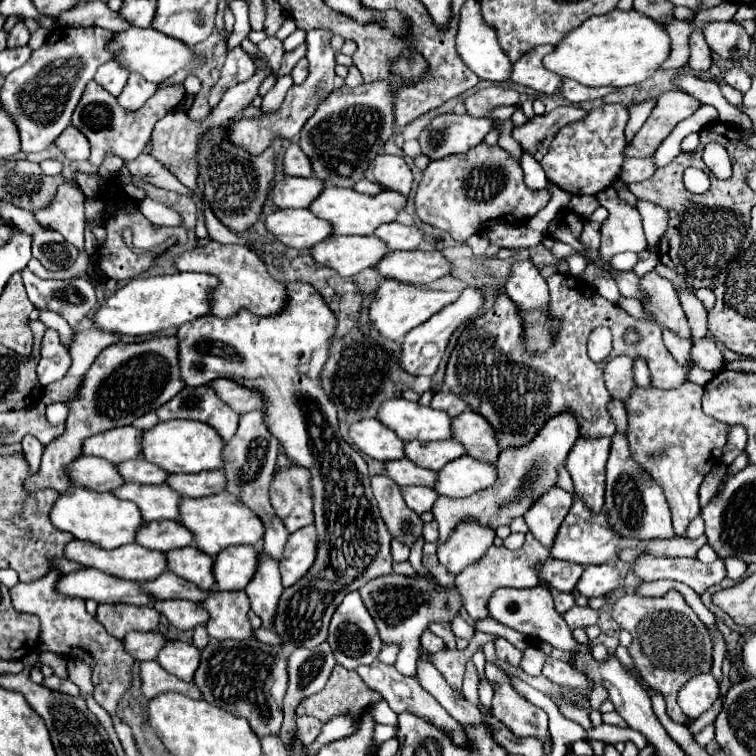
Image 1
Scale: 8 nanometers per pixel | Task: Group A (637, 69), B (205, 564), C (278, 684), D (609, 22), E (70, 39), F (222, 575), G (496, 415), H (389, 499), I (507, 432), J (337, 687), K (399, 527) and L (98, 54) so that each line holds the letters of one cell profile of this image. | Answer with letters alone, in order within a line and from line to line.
A D
B
C
E L
F
G I
H K
J

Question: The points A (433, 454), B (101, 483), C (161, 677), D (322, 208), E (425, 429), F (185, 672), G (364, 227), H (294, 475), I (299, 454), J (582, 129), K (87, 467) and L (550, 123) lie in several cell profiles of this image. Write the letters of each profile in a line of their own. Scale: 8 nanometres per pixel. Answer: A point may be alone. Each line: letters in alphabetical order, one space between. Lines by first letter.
A
B K
C
D G
E
F
H
I
J
L

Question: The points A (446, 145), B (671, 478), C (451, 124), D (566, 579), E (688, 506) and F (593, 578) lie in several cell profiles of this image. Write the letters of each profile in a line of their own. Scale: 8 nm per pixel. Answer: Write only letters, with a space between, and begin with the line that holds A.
A C
B E
D
F

